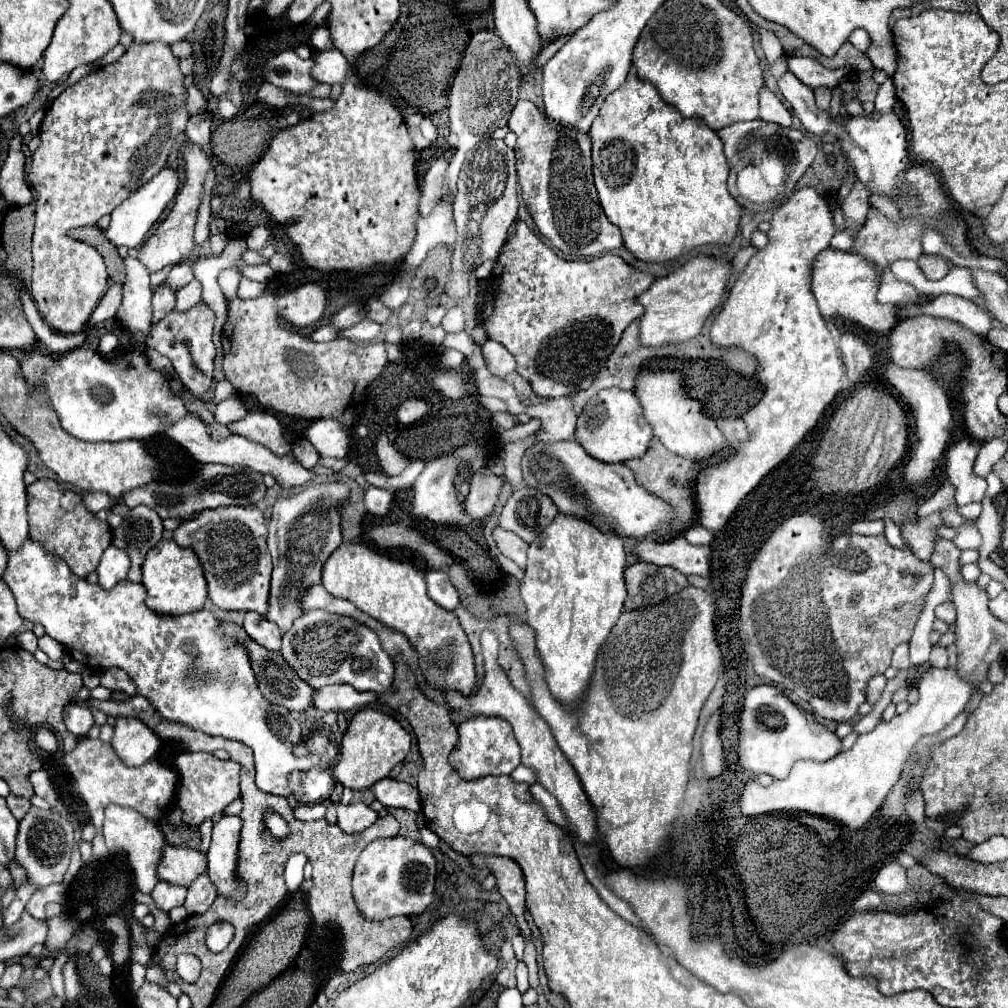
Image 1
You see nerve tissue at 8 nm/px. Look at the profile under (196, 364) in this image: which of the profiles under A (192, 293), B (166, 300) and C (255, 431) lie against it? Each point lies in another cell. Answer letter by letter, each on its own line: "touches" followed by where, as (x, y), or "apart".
A: touches (188, 308)
B: touches (162, 318)
C: apart

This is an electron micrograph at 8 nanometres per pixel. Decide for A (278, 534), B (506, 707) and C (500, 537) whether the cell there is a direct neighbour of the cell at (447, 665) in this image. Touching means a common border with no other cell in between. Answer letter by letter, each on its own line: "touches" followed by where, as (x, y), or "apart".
A: touches (326, 560)
B: touches (450, 690)
C: apart

